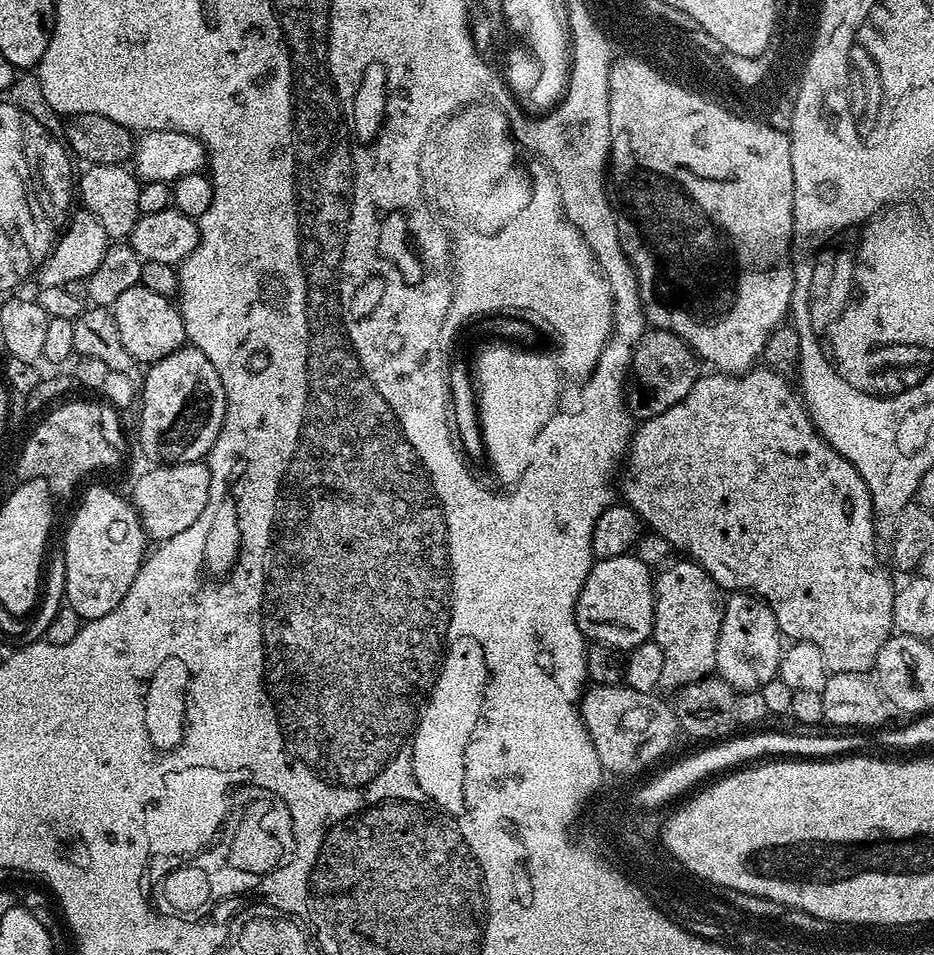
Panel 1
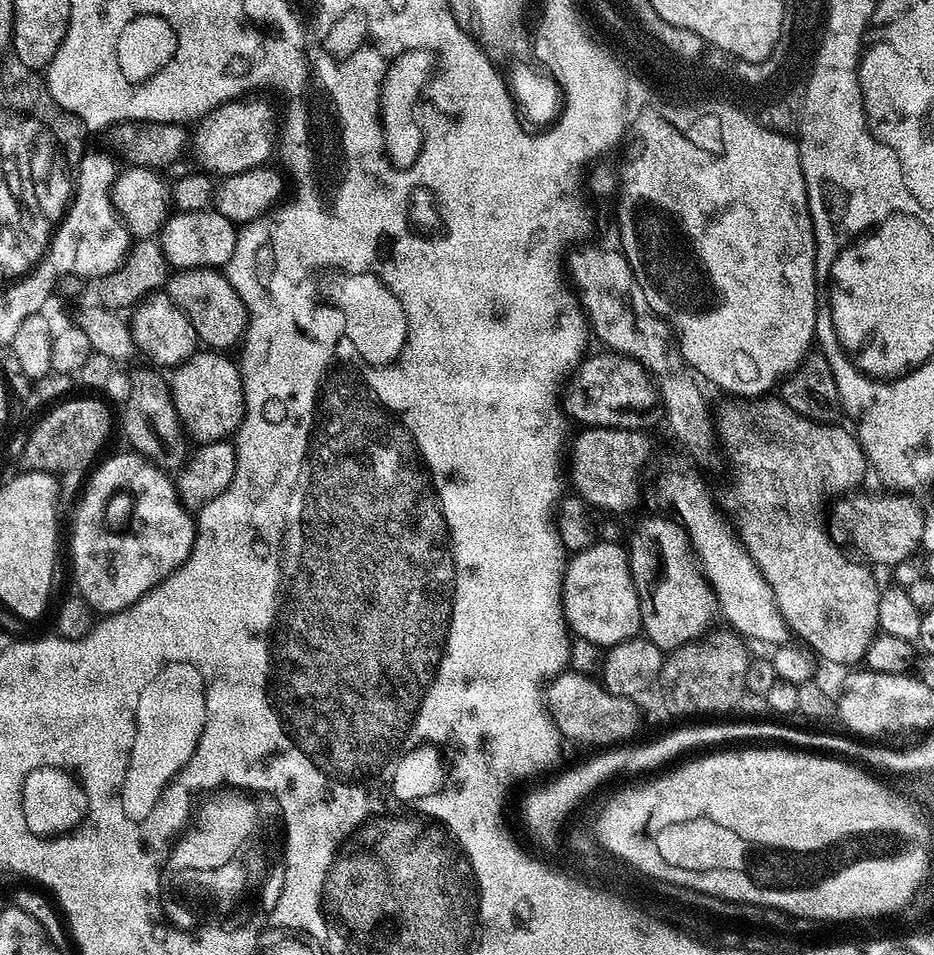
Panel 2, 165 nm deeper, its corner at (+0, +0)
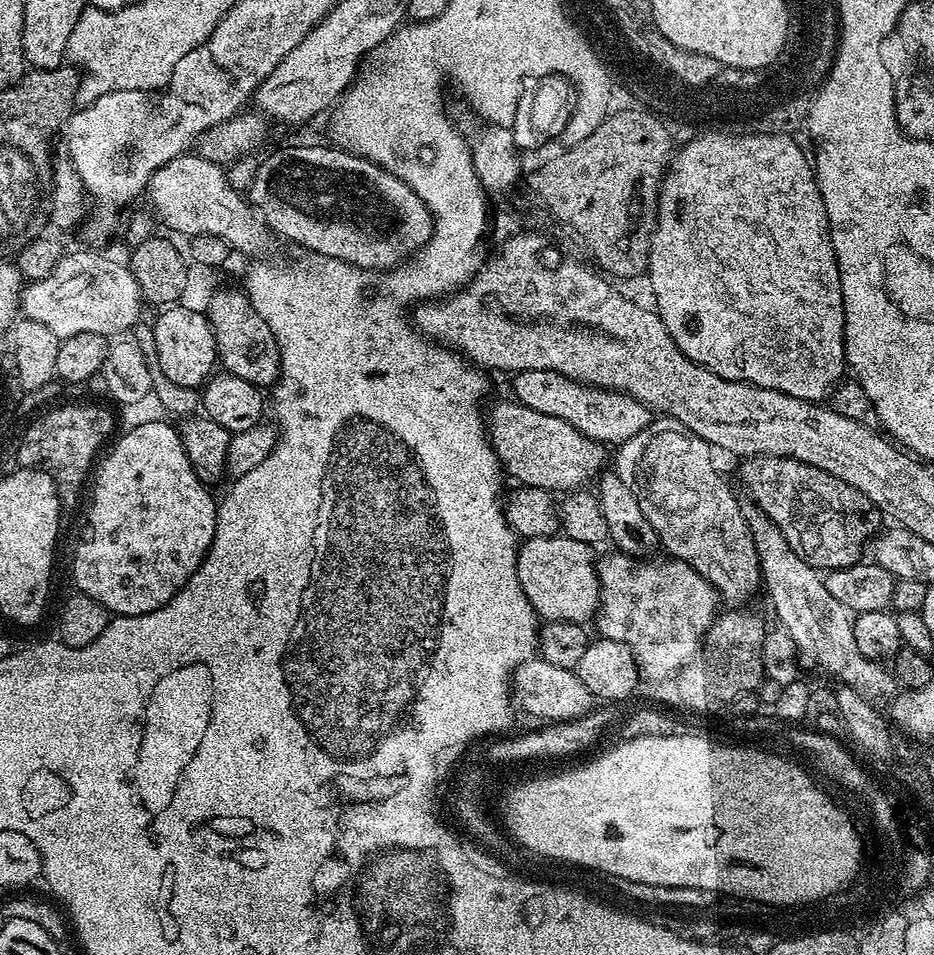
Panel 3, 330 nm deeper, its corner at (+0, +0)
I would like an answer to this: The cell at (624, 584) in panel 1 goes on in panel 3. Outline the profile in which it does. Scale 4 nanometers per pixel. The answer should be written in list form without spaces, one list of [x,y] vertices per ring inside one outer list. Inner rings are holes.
[[[563,534],[524,540],[516,556],[516,573],[541,621],[561,620],[587,625],[600,606],[600,573],[593,545],[575,541]]]

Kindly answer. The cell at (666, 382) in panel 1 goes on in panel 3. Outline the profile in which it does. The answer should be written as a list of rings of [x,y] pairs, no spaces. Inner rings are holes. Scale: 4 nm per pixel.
[[[526,370],[515,373],[514,380],[514,396],[519,403],[525,404],[530,410],[538,410],[538,414],[562,418],[562,422],[570,422],[574,430],[586,434],[586,438],[605,446],[626,443],[634,438],[634,434],[638,434],[638,430],[646,430],[646,426],[654,419],[654,413],[647,404],[638,402],[625,392],[596,388],[593,384],[580,384],[554,370]]]

